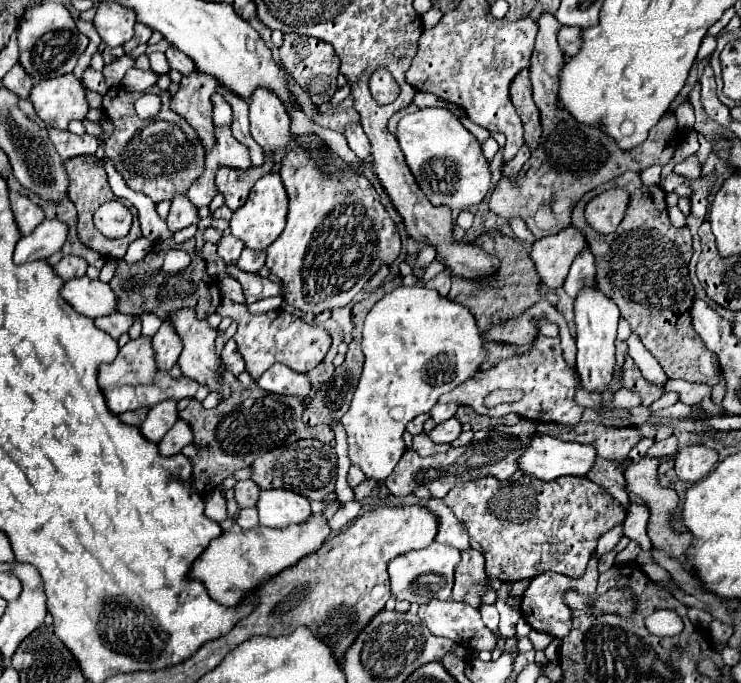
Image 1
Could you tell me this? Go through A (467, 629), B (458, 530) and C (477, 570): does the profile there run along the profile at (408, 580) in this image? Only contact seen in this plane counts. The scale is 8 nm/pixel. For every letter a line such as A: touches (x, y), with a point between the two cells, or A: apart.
A: touches (434, 598)
B: touches (449, 545)
C: touches (453, 575)

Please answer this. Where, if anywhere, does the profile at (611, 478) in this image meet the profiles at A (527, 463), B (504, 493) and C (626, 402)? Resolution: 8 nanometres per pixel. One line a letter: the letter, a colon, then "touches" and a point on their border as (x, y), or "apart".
A: touches (592, 467)
B: touches (607, 493)
C: apart

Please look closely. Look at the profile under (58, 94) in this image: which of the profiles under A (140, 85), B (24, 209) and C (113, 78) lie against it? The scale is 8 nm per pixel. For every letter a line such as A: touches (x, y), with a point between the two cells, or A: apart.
A: apart
B: apart
C: apart

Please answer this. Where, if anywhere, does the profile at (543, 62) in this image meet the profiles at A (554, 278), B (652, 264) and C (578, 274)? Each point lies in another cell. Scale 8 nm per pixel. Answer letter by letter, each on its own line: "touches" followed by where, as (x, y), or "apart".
A: touches (554, 233)
B: touches (573, 206)
C: apart

